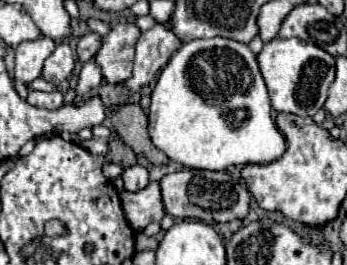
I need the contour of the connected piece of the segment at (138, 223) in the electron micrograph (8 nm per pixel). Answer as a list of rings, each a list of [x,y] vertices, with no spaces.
[[[153,181],[137,193],[123,191],[121,207],[123,207],[125,219],[129,221],[129,225],[133,225],[133,229],[147,227],[151,221],[161,221],[165,215],[165,207],[163,207],[159,183]]]

